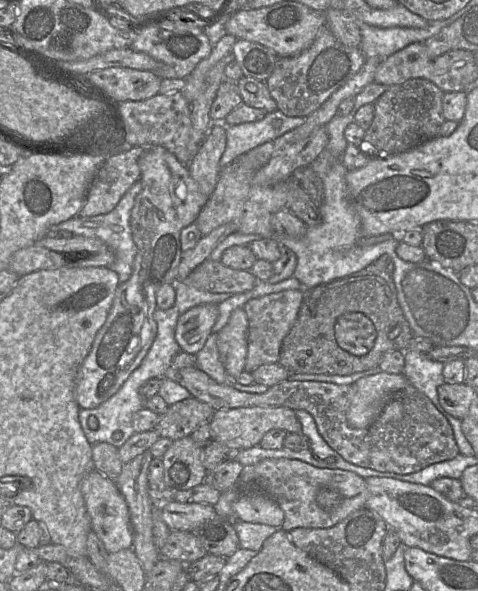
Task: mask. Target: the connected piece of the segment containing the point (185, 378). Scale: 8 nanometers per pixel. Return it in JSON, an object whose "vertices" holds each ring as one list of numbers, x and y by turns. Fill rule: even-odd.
{"vertices":[[196,366,169,367,164,378,180,384,192,397,209,404,215,411,253,406,305,410,314,418,319,433,328,445,346,461,361,467,405,475,453,459,459,454,449,422,431,400,412,385,395,393,369,427,354,428,347,421,351,385,286,380,270,387,265,393,249,393,236,389,232,382,217,383]]}

